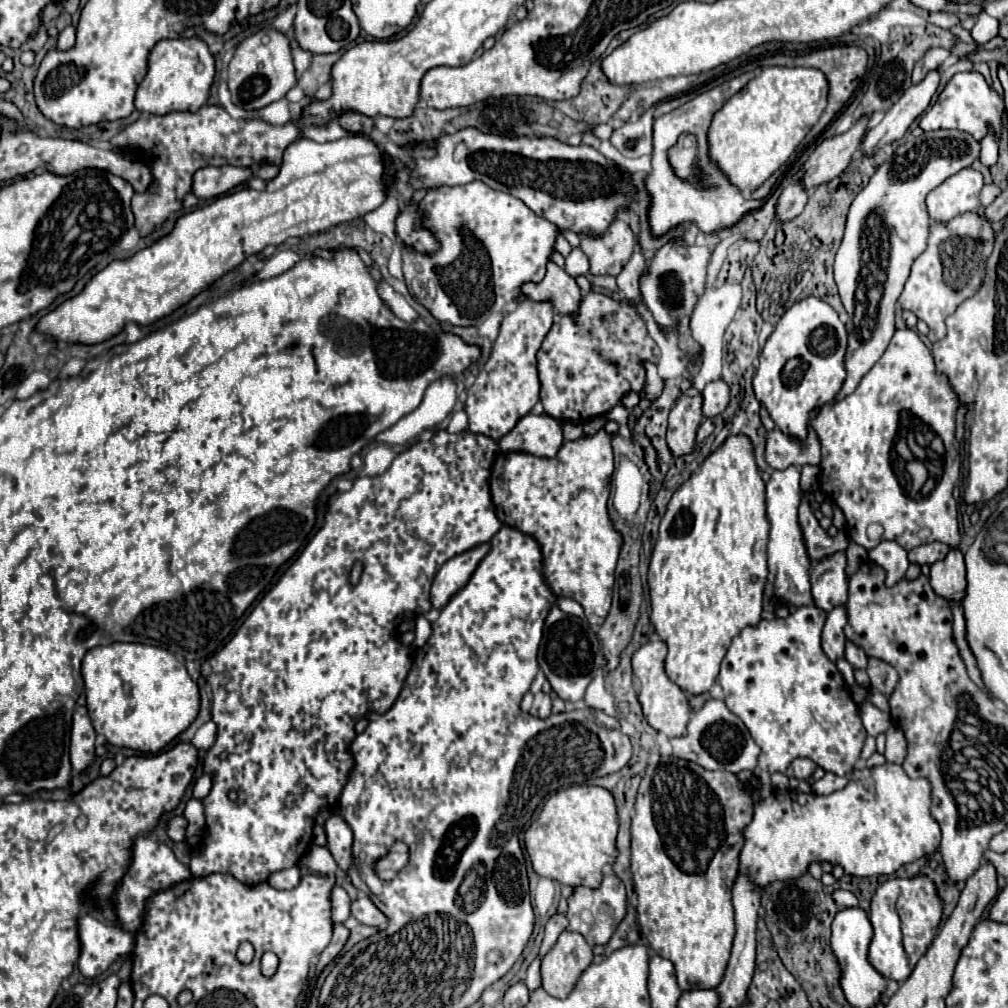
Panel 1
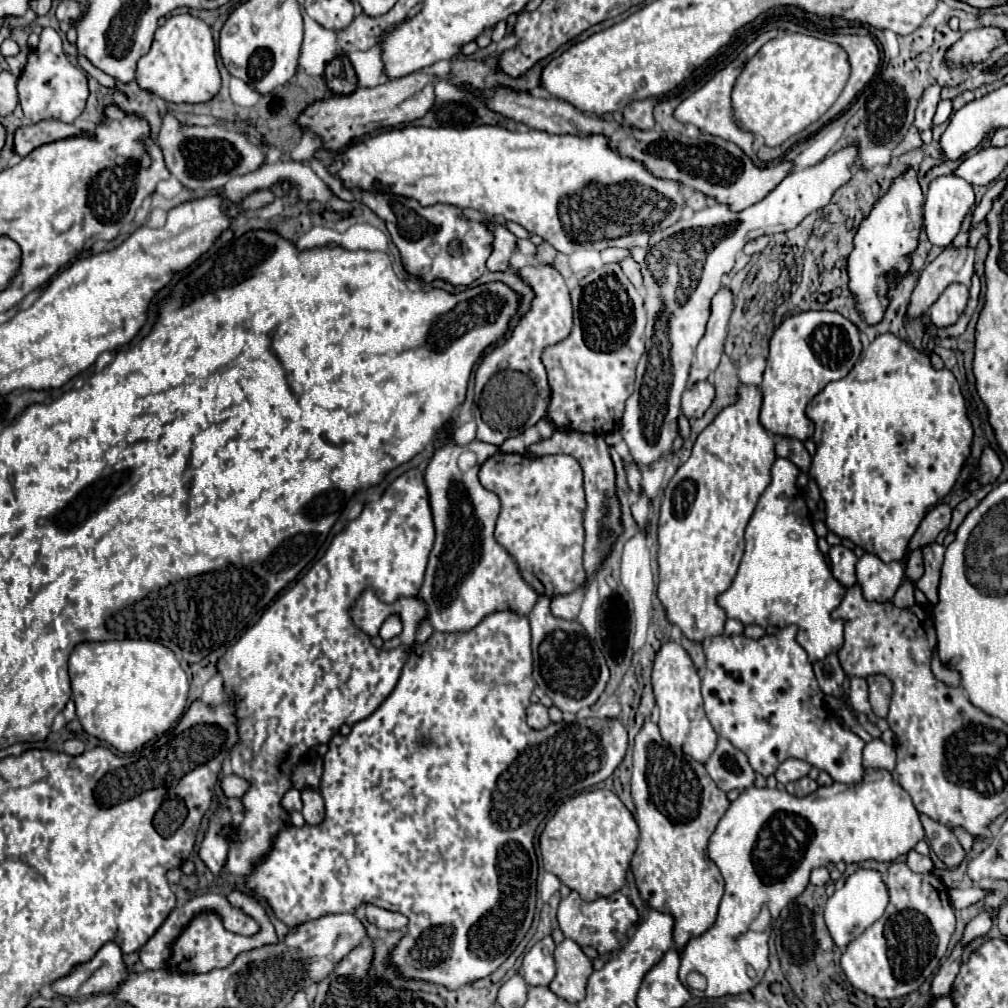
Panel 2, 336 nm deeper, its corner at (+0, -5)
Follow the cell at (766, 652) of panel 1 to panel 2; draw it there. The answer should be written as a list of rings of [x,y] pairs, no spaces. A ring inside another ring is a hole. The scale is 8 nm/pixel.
[[[795,625],[759,639],[745,635],[713,637],[705,657],[707,673],[701,685],[705,713],[717,735],[723,735],[747,755],[755,773],[775,775],[785,759],[795,757],[819,771],[827,771],[837,783],[861,781],[865,773],[861,763],[865,741],[847,731],[827,711],[825,693],[817,685],[805,649],[797,643]]]

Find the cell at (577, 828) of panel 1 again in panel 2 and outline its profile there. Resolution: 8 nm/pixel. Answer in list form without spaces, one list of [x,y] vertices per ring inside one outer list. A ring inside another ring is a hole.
[[[585,791],[565,801],[547,821],[539,837],[543,867],[545,871],[557,875],[563,885],[577,891],[583,901],[609,897],[625,885],[637,837],[639,829],[633,815],[613,791]]]

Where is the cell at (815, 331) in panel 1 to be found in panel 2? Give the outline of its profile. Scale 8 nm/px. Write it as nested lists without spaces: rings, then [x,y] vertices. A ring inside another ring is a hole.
[[[803,311],[783,319],[771,337],[771,351],[763,375],[763,407],[761,425],[783,437],[799,441],[812,438],[814,424],[807,419],[807,403],[831,381],[849,373],[861,355],[861,339],[857,327],[839,313],[831,311]]]

